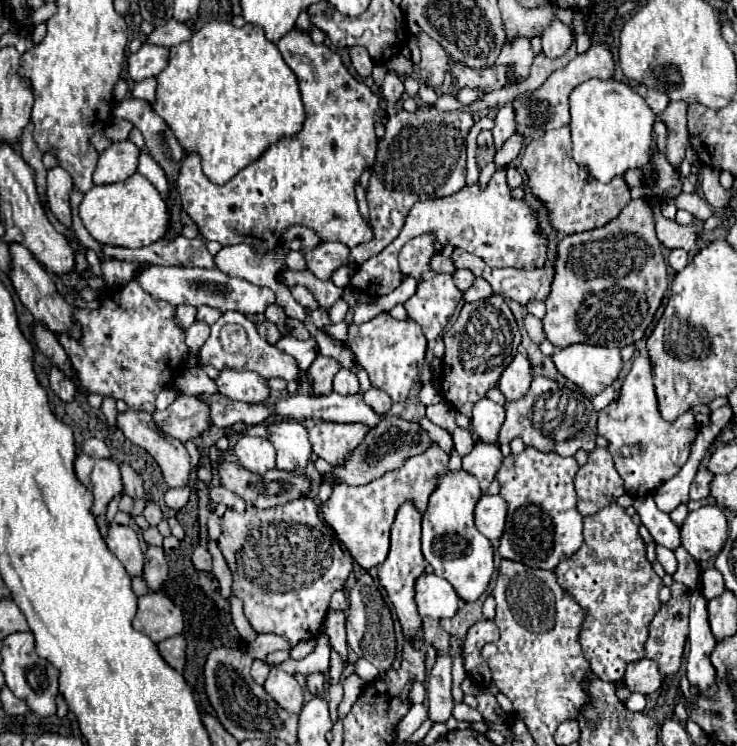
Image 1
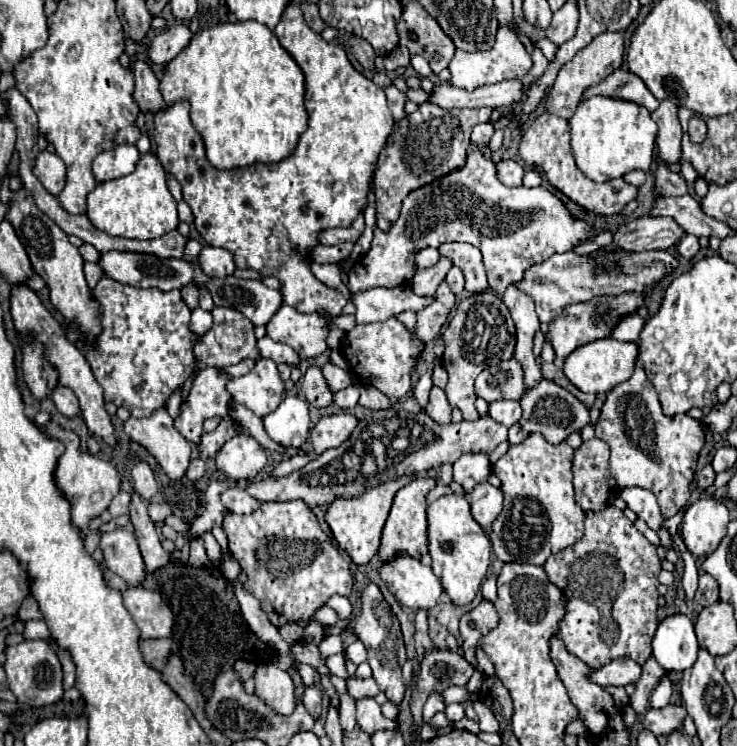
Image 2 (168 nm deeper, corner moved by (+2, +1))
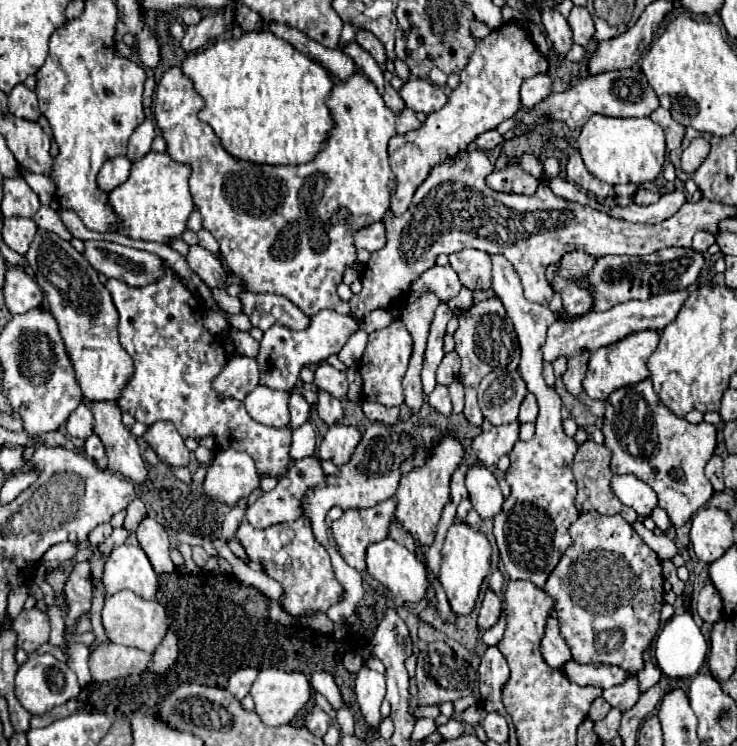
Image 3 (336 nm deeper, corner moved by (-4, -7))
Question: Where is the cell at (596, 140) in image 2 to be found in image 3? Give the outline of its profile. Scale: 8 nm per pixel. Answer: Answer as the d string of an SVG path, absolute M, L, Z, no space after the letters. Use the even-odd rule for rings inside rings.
M602 114L590 116L578 136L578 150L592 176L608 184L652 182L664 164L664 130L650 118L610 118Z

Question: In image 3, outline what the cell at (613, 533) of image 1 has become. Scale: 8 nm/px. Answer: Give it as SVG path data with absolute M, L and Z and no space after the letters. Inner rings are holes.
M584 512L580 514L580 518L570 526L570 536L574 540L574 544L564 552L564 556L560 558L558 566L550 572L546 584L544 584L544 590L554 598L554 610L556 610L556 616L558 616L558 624L560 624L560 634L562 638L566 640L566 644L570 646L570 652L574 656L574 660L578 664L616 664L620 668L624 668L628 674L638 674L642 668L644 668L644 650L654 642L656 634L660 632L660 610L662 610L662 604L664 604L664 590L662 590L662 584L664 584L664 576L662 576L662 560L658 558L658 554L654 550L650 550L644 540L636 534L636 530L622 518L622 516L604 516L604 514L598 514L598 512ZM628 588L634 590L634 594L630 594L630 598L624 602L624 598L616 598L620 596L618 592L628 592Z

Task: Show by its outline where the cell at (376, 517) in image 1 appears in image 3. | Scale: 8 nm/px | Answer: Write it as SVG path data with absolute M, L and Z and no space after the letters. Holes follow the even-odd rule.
M388 498L368 510L346 510L342 518L332 524L332 534L338 552L348 566L358 572L366 570L364 552L368 544L376 544L388 536L390 520L394 518L396 500Z

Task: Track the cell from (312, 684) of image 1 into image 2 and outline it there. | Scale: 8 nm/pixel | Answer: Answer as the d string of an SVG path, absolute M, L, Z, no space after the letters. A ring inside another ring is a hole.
M308 686L304 692L304 698L302 698L302 704L310 712L310 716L314 720L318 720L322 714L322 690L318 686Z

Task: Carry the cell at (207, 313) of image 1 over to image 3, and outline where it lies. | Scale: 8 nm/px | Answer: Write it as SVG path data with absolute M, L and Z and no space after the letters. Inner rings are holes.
M190 246L186 260L190 268L204 280L204 284L208 284L208 288L222 288L222 290L228 288L226 284L228 272L212 252L208 252L202 246Z

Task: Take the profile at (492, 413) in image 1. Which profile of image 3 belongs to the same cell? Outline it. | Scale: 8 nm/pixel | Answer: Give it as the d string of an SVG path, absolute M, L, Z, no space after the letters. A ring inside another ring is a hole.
M526 394L522 406L520 406L520 412L518 412L518 422L524 424L524 422L534 422L538 416L538 404L536 404L536 398L532 394Z

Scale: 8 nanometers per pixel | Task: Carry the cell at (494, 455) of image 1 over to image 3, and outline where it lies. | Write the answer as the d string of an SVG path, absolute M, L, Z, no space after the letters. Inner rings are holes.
M462 464L456 468L456 472L452 474L452 484L450 484L450 498L458 504L462 498L468 498L468 490L464 484L464 476L468 472L468 464Z

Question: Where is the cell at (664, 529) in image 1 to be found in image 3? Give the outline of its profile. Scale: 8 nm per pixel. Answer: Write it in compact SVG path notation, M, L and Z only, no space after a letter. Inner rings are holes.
M612 476L612 490L620 502L634 508L638 516L650 516L658 506L656 492L636 476Z

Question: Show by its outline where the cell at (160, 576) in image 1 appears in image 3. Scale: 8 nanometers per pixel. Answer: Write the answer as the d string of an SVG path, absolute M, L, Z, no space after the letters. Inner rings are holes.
M144 518L136 530L136 536L158 574L174 572L176 566L170 560L170 542L162 524L158 524L154 518Z

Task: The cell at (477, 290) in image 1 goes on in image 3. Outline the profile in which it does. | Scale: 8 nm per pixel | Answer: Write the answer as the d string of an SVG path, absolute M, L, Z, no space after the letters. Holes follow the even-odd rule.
M472 248L454 252L450 254L450 266L458 272L462 286L466 286L468 290L476 292L476 290L490 288L492 262L486 252L472 250Z

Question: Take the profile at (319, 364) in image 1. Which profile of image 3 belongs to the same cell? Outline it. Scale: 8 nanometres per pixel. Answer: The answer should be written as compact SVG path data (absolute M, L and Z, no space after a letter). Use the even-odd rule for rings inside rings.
M318 390L318 402L316 402L316 408L318 408L318 416L328 424L336 424L342 420L344 416L344 410L342 410L342 402L334 396L330 396L328 392L324 390Z

